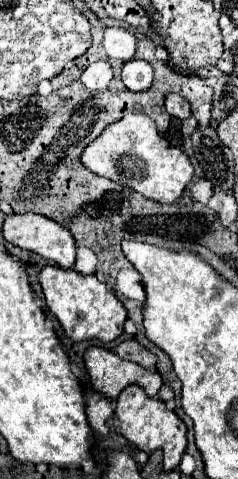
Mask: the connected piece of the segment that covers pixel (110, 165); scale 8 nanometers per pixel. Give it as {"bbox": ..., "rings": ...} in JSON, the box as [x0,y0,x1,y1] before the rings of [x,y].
{"bbox":[80,114,194,204],"rings":[[[128,114],[122,120],[106,126],[102,134],[84,148],[80,162],[90,172],[118,184],[128,184],[142,196],[162,204],[172,204],[178,200],[194,176],[188,156],[176,146],[166,148],[166,140],[158,134],[154,120],[144,114]]]}

